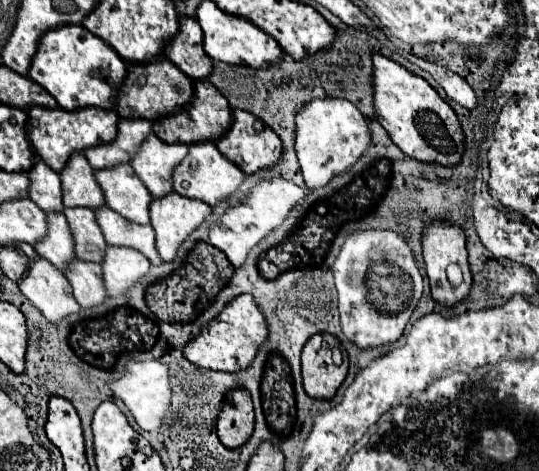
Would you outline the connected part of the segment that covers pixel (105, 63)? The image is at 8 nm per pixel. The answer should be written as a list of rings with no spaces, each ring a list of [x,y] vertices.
[[[54,27],[38,41],[38,55],[34,55],[28,71],[30,79],[40,83],[62,109],[104,107],[114,109],[114,95],[126,77],[124,59],[102,39],[90,35],[84,27]]]

